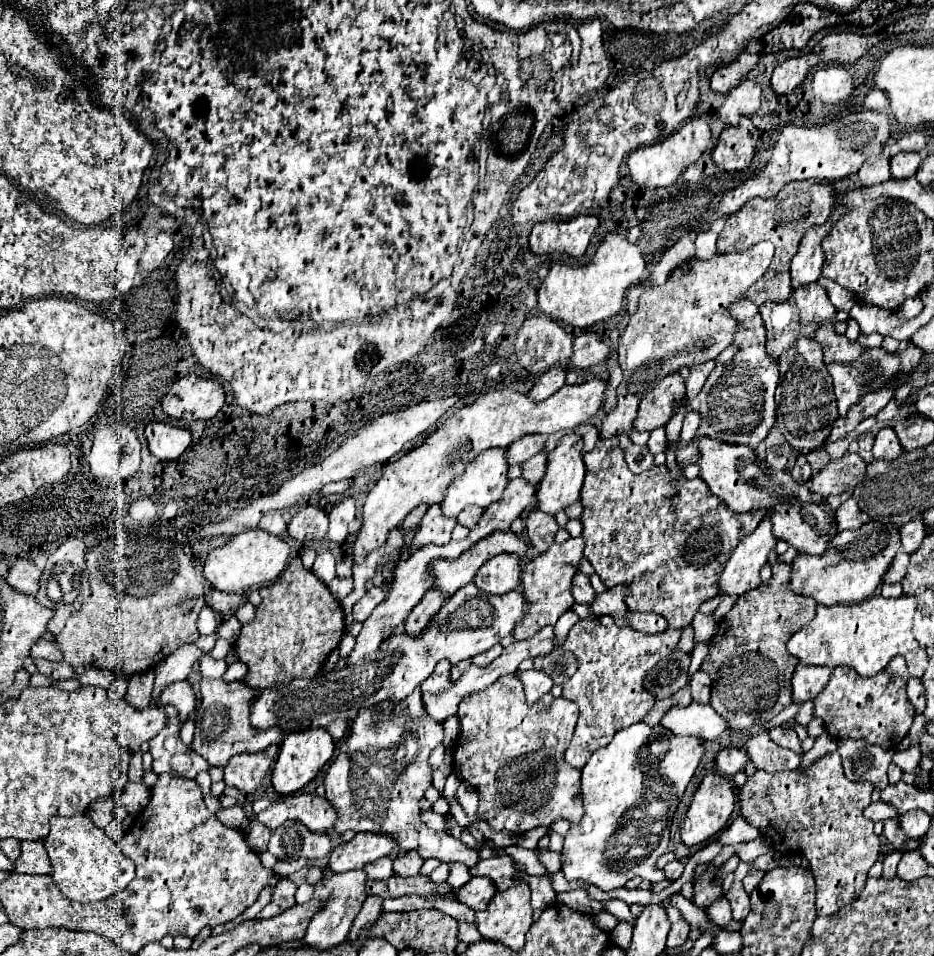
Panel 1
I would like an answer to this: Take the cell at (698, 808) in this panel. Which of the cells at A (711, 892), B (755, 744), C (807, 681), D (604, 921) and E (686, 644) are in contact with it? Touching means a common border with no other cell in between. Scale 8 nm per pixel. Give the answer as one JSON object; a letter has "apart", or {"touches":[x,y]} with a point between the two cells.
{"A":"apart","B":"apart","C":"apart","D":"apart","E":"apart"}

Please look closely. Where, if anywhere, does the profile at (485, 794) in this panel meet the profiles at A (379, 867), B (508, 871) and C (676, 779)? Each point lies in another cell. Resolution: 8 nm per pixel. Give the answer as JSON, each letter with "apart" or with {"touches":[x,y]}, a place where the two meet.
{"A":"apart","B":"apart","C":{"touches":[582,799]}}

